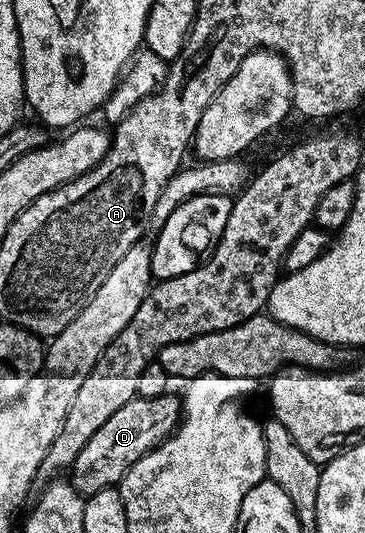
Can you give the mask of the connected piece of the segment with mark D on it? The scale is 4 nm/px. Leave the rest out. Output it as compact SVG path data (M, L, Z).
M164 395L162 397L140 397L136 396L121 411L117 411L81 447L81 455L71 464L69 480L72 487L79 492L79 496L86 499L97 495L97 491L118 486L119 482L141 459L150 451L159 446L160 441L167 440L176 429L179 428L183 416L183 403L178 396Z

